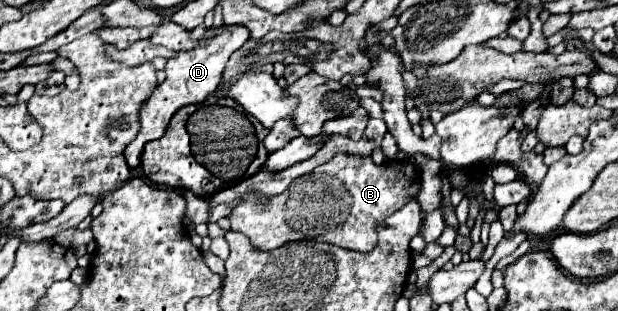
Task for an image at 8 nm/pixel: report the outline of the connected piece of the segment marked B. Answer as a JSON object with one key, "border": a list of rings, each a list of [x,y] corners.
{"border":[[[335,154],[329,162],[317,166],[313,172],[293,180],[289,188],[259,204],[245,198],[233,208],[229,216],[231,228],[251,238],[259,250],[273,250],[297,240],[317,240],[335,244],[355,252],[373,250],[377,244],[375,226],[405,202],[417,198],[421,190],[421,172],[409,160],[389,160],[381,166],[373,164],[369,156]]]}

